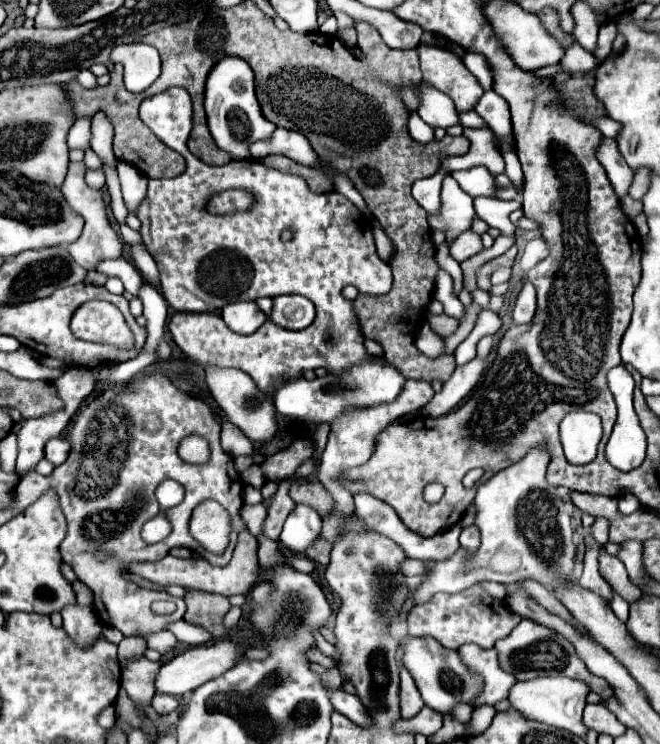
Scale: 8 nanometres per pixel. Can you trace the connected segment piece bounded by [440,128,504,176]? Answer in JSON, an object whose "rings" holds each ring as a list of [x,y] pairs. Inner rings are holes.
{"rings":[[[464,128],[464,136],[470,140],[470,152],[464,156],[444,156],[440,170],[456,172],[474,166],[486,166],[494,176],[504,172],[504,158],[494,146],[494,134],[488,128]]]}

